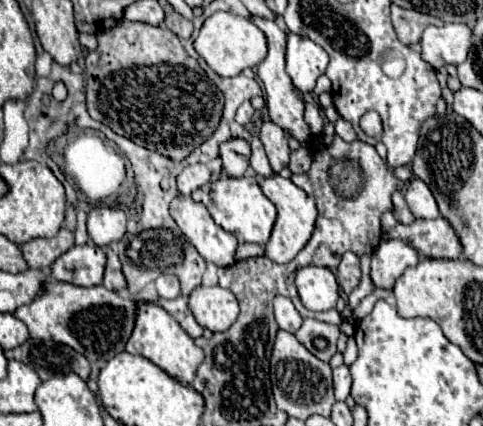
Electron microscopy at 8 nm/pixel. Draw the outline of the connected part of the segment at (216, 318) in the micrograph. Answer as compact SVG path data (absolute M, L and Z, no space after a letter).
M207 263L202 283L190 293L188 307L194 313L194 319L204 329L212 333L222 333L238 317L238 301L232 291L222 289L218 284L217 266Z

